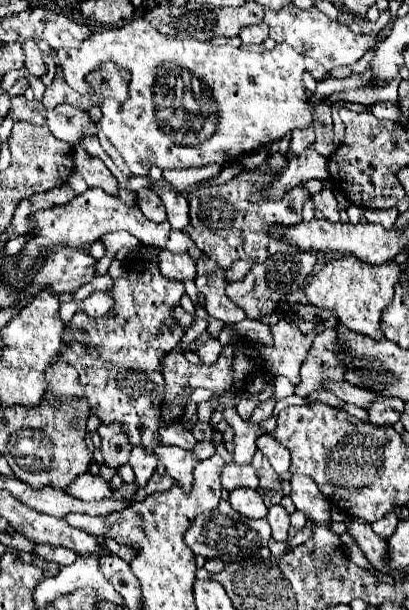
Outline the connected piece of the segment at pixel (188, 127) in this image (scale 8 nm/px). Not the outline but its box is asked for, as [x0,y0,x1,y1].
[57,17,315,175]

